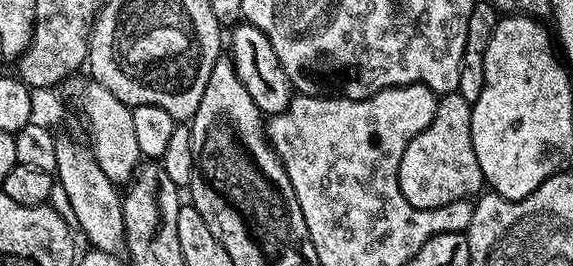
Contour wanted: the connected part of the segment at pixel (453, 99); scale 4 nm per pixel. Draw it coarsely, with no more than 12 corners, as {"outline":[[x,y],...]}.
{"outline":[[443,95],[406,144],[402,196],[419,210],[485,189],[472,104]]}

